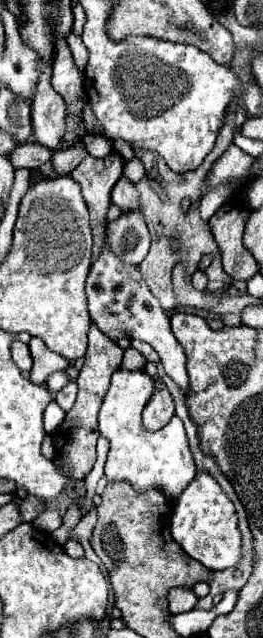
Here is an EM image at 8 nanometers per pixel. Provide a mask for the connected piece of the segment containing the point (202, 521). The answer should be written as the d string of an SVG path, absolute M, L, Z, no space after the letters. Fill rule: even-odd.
M201 473L197 475L185 493L177 499L179 507L175 505L171 517L171 535L181 545L181 549L207 569L227 569L233 567L241 559L241 533L237 529L237 515L233 503L221 491L217 481Z

